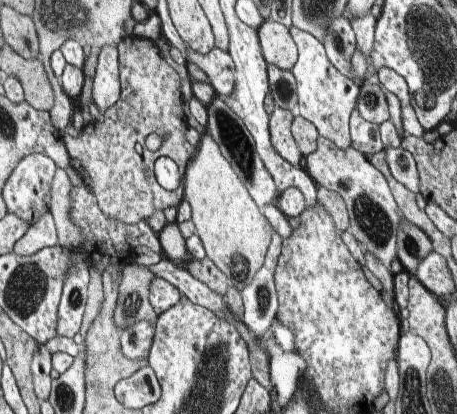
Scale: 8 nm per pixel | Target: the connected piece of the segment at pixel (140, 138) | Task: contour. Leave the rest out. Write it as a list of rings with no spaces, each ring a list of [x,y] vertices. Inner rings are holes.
[[[130,35],[124,42],[119,41],[117,50],[121,58],[121,98],[103,113],[104,121],[92,120],[85,126],[81,126],[80,135],[77,137],[64,134],[66,147],[70,147],[70,157],[78,159],[82,164],[82,169],[88,172],[92,179],[92,191],[97,196],[97,203],[100,205],[105,215],[118,219],[122,223],[136,225],[141,221],[147,221],[168,207],[178,207],[184,199],[185,188],[180,185],[175,191],[167,191],[158,183],[154,176],[154,167],[158,167],[158,159],[170,157],[179,167],[179,171],[184,177],[186,166],[197,153],[194,147],[186,139],[186,121],[184,121],[184,111],[182,111],[182,93],[180,93],[180,77],[178,73],[160,57],[158,46],[153,40],[139,38]],[[151,133],[156,133],[162,137],[162,144],[157,151],[150,151],[146,146],[146,137]]]

